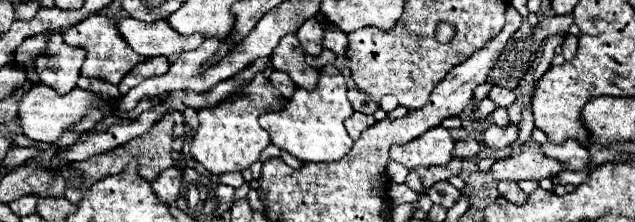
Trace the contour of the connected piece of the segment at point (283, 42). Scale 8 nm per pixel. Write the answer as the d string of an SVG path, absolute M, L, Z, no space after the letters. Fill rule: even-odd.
M286 35L280 39L278 47L272 51L270 61L274 69L284 71L292 77L292 81L302 89L314 89L318 83L318 69L310 67L304 59L304 51L296 39L296 35Z

